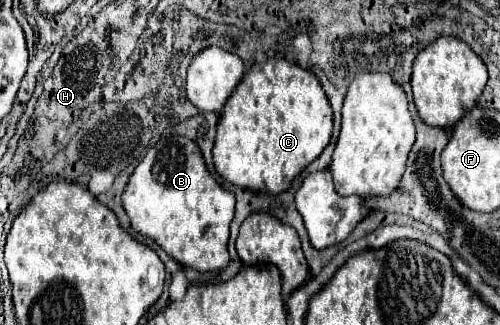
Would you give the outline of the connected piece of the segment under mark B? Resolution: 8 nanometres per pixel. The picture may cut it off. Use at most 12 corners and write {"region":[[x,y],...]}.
{"region":[[193,140],[129,180],[131,228],[181,266],[227,268],[235,196]]}

